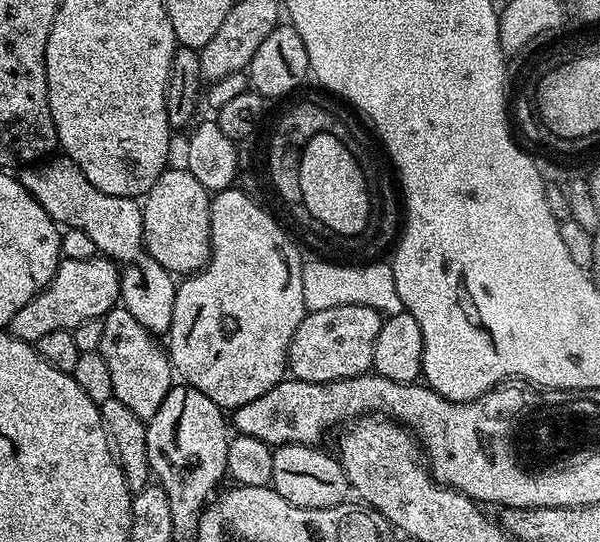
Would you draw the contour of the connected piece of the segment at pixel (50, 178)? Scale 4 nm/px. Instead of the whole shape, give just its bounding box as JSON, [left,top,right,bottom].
[20,157,176,336]

